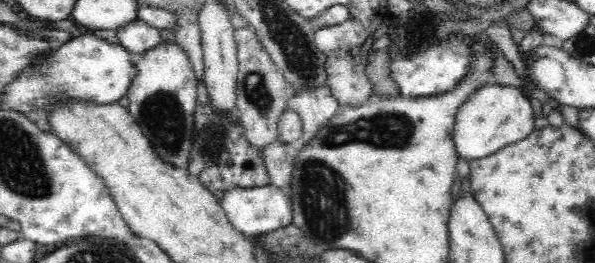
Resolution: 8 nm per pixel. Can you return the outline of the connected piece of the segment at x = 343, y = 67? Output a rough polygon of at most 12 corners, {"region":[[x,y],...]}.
{"region":[[348,53],[327,57],[329,88],[340,105],[361,106],[373,86]]}

